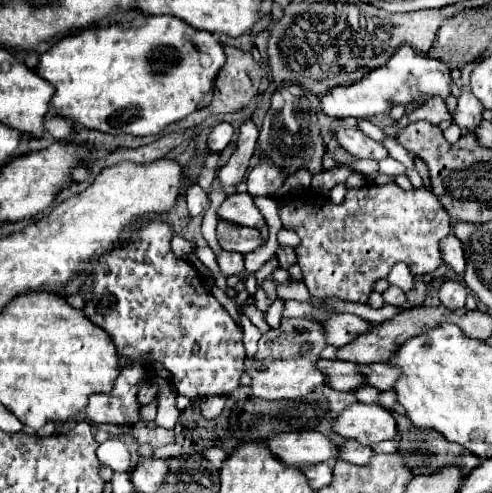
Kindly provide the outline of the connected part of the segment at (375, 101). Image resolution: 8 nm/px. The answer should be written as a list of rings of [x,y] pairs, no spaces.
[[[400,46],[400,50],[396,50],[396,54],[388,60],[388,64],[372,70],[368,76],[350,86],[336,86],[328,94],[324,94],[320,102],[322,102],[322,112],[332,118],[380,116],[396,104],[406,106],[406,116],[408,116],[412,114],[412,110],[420,108],[430,98],[438,96],[446,100],[450,96],[450,84],[452,84],[450,68],[444,66],[444,62],[430,56],[420,56],[410,46]]]

